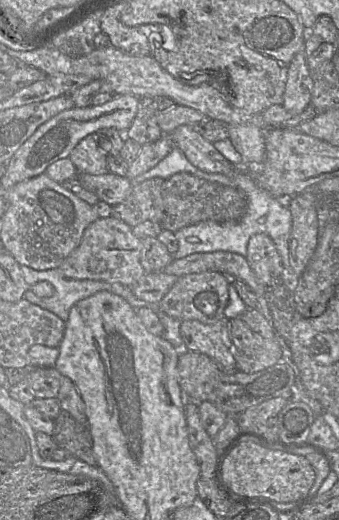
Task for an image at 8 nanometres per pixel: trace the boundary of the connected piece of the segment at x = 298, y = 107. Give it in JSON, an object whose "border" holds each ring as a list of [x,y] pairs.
{"border":[[[300,51],[293,57],[289,67],[283,95],[286,111],[298,115],[310,105],[314,74],[308,68],[306,55]]]}

